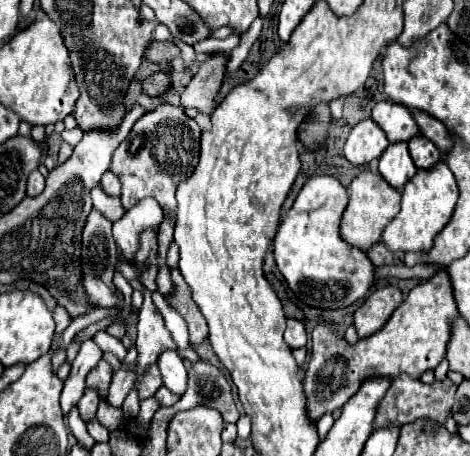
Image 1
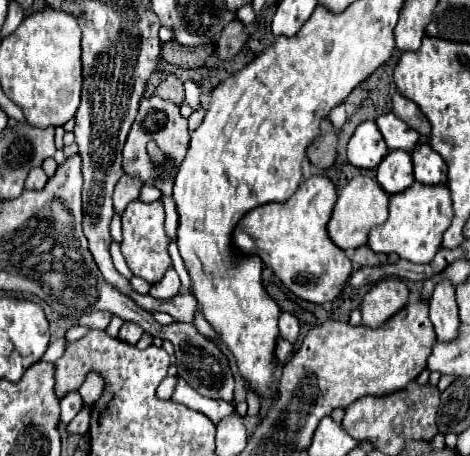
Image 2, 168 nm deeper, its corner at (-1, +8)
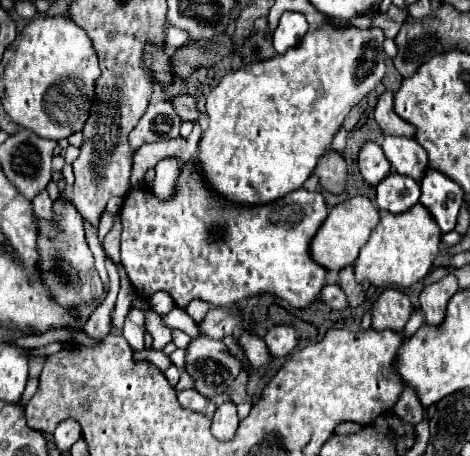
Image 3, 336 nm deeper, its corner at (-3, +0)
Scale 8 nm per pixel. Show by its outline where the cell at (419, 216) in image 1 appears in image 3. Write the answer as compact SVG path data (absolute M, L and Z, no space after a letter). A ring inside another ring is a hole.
M420 204L402 216L392 216L390 212L382 212L380 216L380 224L372 230L368 242L360 250L358 260L354 262L356 282L368 282L376 288L388 284L410 288L430 272L440 250L440 228L432 224L432 218L424 212L424 208L420 208Z

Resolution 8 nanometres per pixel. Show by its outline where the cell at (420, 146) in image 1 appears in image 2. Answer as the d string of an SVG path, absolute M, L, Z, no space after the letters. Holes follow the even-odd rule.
M420 142L412 150L412 162L414 162L414 174L418 182L424 184L446 184L446 162L438 152L430 148L428 142Z

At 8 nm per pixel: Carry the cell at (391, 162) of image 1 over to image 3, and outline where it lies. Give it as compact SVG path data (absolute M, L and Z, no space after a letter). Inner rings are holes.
M396 172L388 174L376 186L376 206L390 214L402 214L410 210L420 198L420 184L408 176Z

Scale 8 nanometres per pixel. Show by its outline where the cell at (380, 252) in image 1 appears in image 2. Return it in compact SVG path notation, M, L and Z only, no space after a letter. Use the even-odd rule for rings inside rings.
M360 246L350 260L354 262L356 268L358 266L378 266L378 264L386 264L386 256L374 252L370 246Z

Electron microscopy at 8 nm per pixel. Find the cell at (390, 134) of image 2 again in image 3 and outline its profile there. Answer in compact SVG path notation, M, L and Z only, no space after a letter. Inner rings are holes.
M386 136L382 150L392 164L392 170L402 176L412 176L416 182L420 182L428 170L428 156L412 138Z

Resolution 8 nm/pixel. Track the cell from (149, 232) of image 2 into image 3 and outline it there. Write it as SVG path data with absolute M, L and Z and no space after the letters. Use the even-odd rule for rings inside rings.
M192 158L180 166L176 192L170 200L160 200L146 186L132 188L120 208L122 220L122 246L120 262L138 294L148 300L158 290L168 292L178 308L186 308L190 300L198 298L212 306L232 306L254 294L270 292L290 306L304 308L318 300L320 286L326 284L326 270L316 266L308 256L308 244L324 222L328 208L320 192L308 192L304 188L294 190L274 202L260 206L238 206L222 198L200 172L198 162Z

